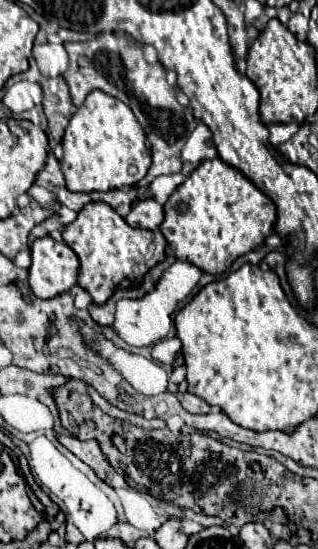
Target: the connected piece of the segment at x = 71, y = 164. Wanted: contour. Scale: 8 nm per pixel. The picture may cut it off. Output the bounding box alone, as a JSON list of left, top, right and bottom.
[60,91,152,191]

